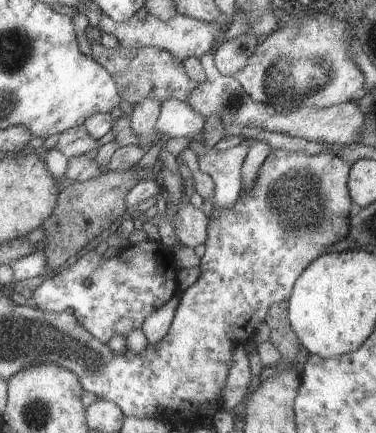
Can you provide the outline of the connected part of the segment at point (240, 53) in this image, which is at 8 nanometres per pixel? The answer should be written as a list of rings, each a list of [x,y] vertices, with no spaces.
[[[245,33],[239,39],[223,43],[215,53],[215,63],[225,77],[235,77],[239,71],[243,71],[249,65],[251,55],[255,53],[257,53],[257,41],[253,35]]]

